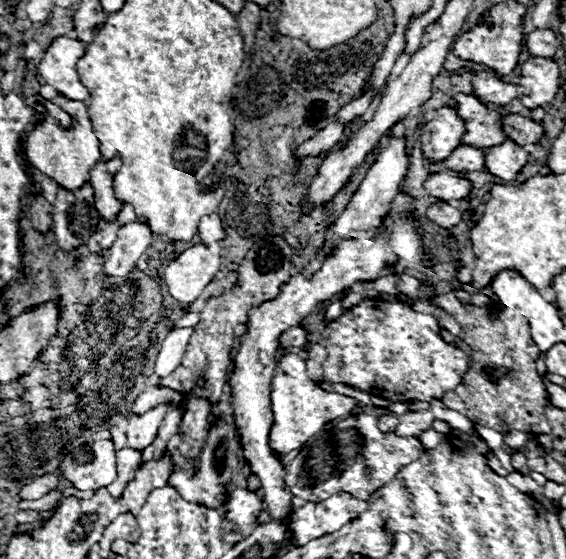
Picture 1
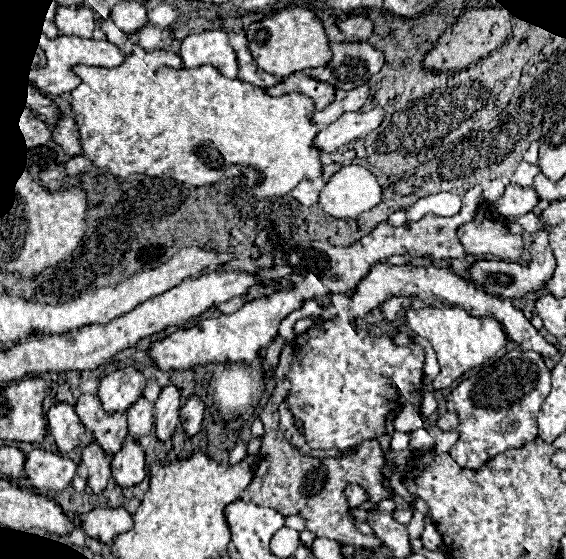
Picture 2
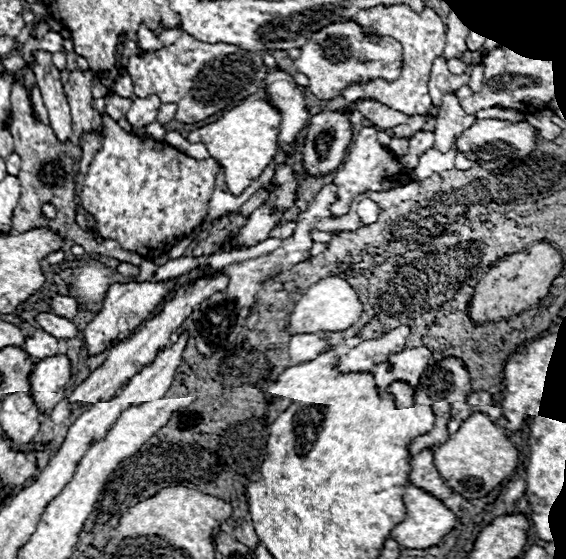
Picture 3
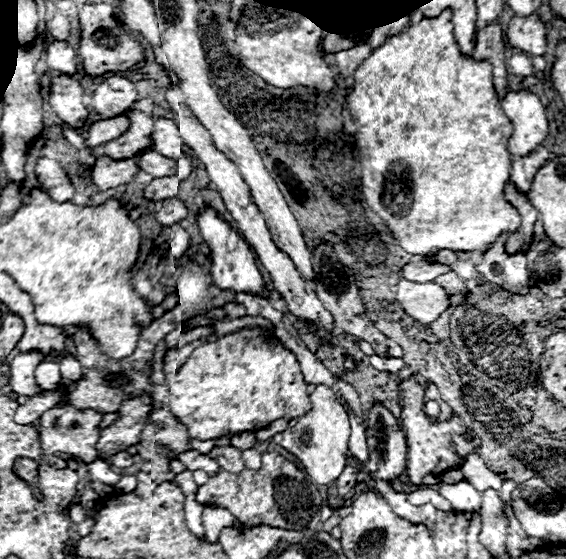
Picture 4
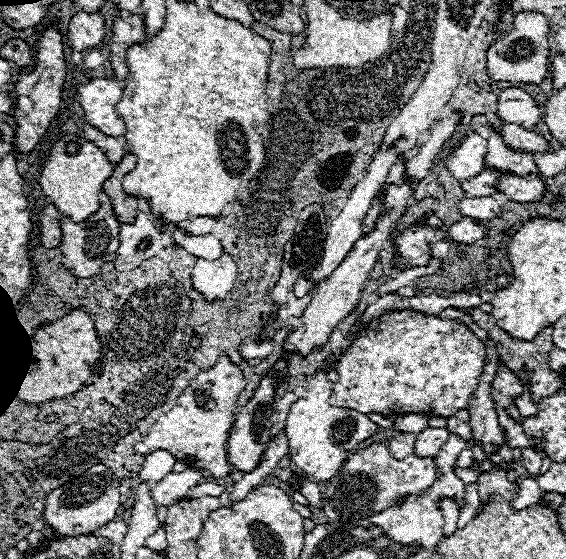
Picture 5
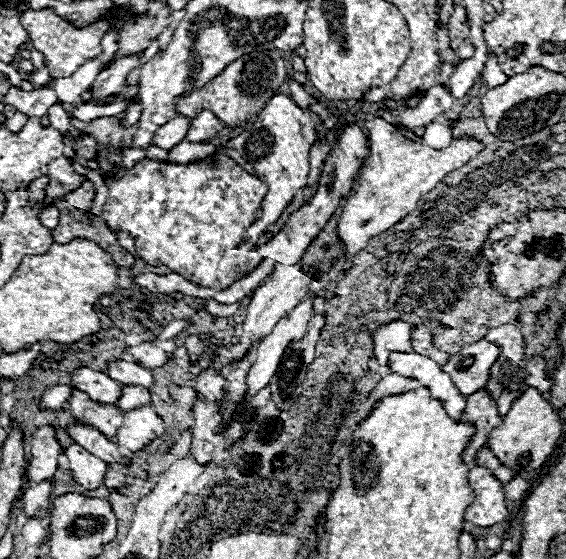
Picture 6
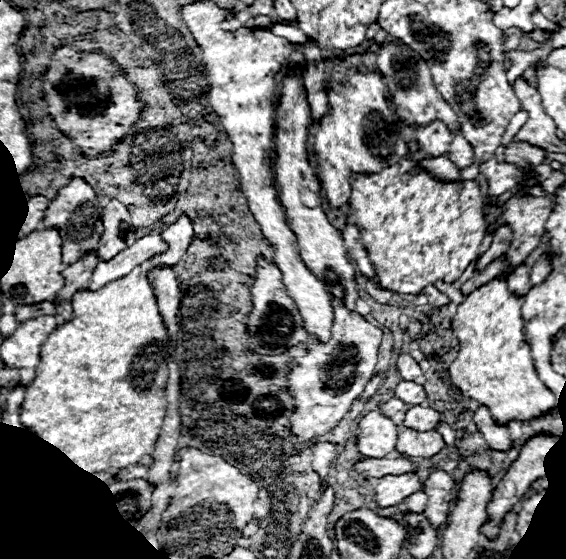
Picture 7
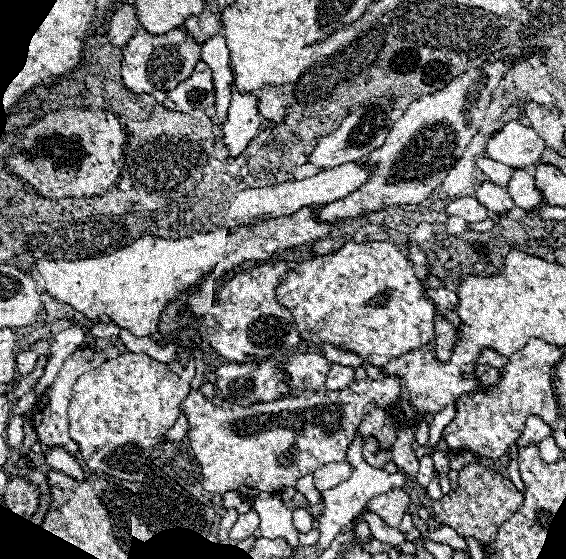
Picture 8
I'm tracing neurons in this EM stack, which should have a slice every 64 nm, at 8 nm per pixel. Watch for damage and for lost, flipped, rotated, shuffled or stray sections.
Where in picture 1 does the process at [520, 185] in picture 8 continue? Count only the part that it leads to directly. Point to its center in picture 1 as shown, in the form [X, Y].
[506, 161]

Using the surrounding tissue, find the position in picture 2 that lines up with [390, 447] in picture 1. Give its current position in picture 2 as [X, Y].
[475, 435]

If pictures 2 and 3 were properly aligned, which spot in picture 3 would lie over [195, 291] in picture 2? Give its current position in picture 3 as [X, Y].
[137, 362]

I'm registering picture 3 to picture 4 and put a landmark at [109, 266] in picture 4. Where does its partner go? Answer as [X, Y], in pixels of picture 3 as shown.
[21, 270]

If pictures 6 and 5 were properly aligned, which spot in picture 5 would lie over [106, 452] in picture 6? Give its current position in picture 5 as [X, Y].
[496, 123]

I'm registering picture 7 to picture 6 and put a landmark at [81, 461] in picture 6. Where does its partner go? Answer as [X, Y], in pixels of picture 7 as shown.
[405, 486]

